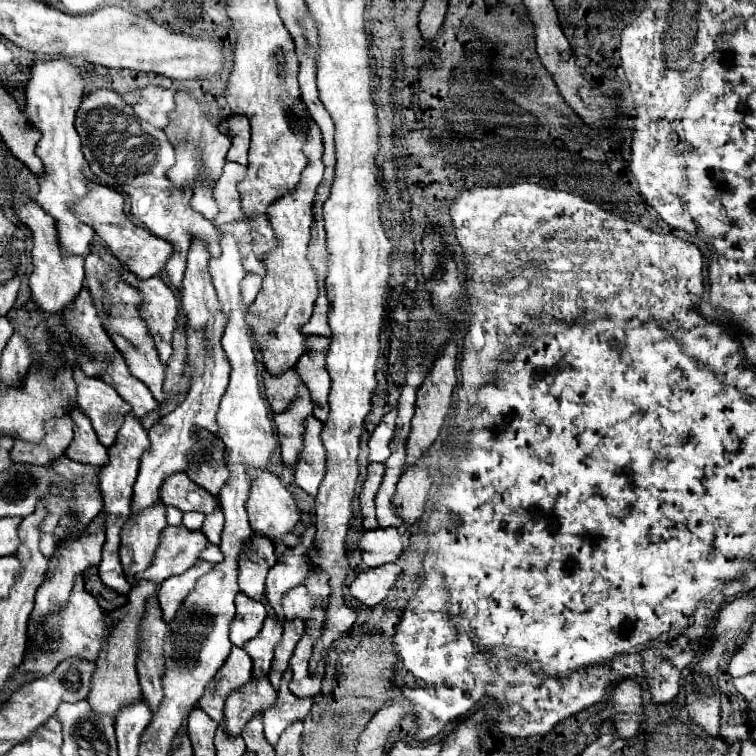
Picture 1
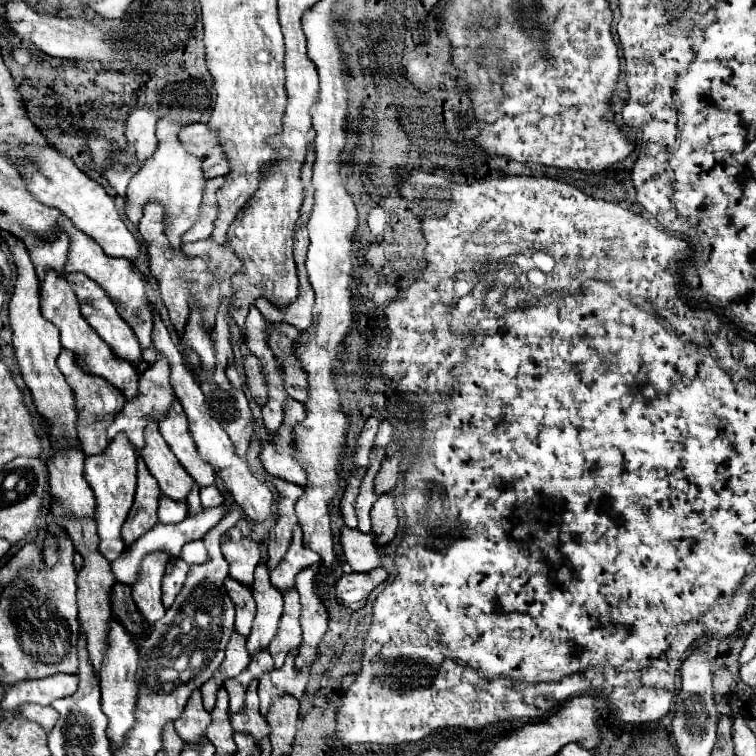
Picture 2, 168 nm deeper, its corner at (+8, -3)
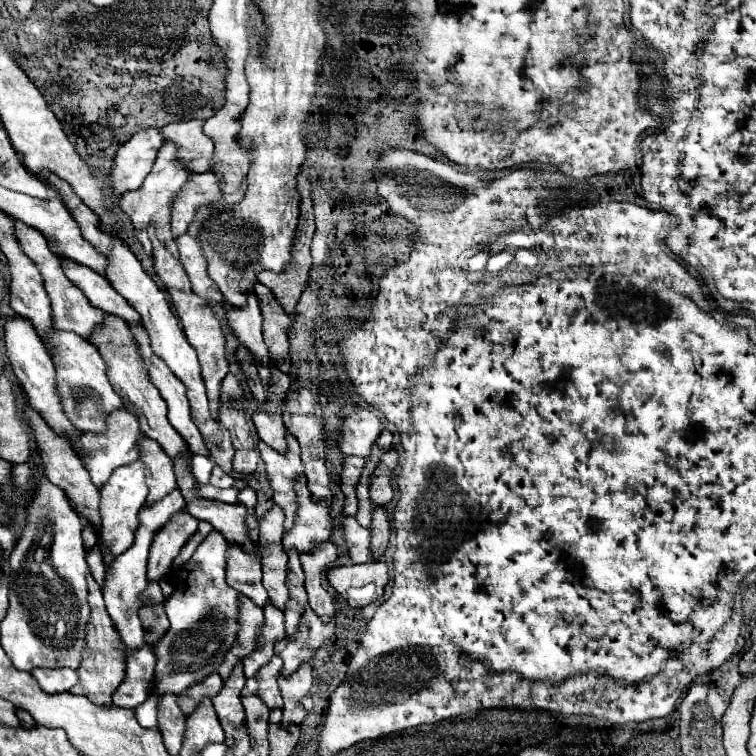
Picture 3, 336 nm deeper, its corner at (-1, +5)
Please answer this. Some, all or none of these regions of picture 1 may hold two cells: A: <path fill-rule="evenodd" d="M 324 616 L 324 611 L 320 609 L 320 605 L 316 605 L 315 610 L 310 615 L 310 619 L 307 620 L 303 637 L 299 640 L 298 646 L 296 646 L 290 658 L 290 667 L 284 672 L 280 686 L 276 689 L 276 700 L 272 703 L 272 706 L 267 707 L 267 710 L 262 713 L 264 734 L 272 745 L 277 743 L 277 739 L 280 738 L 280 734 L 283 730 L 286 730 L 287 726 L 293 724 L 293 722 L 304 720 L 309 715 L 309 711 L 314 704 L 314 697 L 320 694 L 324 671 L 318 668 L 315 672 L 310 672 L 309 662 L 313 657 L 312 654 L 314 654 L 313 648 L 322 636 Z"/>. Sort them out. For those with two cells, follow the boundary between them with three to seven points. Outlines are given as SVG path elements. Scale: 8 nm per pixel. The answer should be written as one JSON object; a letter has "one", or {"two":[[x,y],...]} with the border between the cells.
{"A":{"two":[[291,667],[288,687],[296,695],[313,697]]}}

